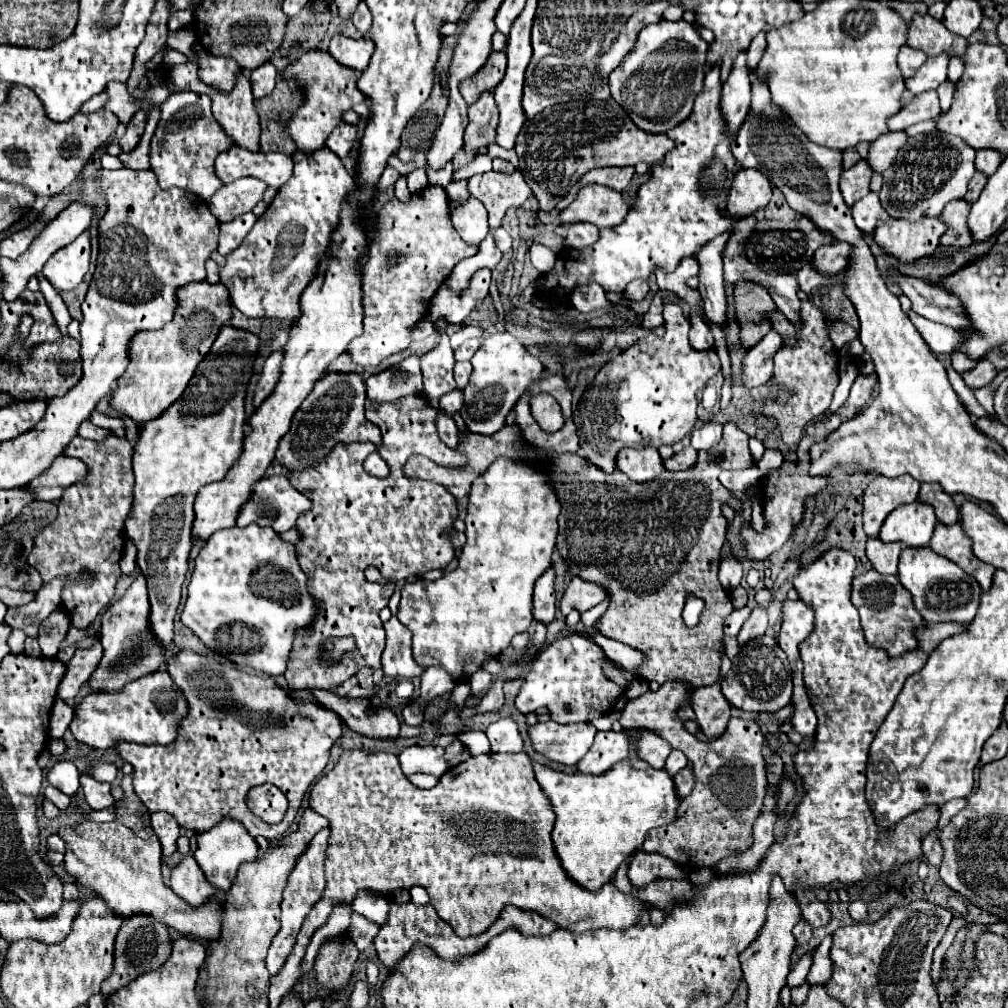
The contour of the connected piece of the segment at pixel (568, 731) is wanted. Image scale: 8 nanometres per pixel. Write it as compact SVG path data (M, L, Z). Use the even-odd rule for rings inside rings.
M548 721L530 727L528 733L538 753L544 753L552 761L574 765L590 749L596 729L592 723L560 725Z

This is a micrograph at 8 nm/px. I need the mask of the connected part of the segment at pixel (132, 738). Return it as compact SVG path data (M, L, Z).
M156 671L136 683L128 683L128 687L116 695L86 695L76 707L70 731L80 743L96 749L108 749L120 741L138 745L168 745L176 741L180 721L186 715L188 701L182 689L172 681L168 671Z

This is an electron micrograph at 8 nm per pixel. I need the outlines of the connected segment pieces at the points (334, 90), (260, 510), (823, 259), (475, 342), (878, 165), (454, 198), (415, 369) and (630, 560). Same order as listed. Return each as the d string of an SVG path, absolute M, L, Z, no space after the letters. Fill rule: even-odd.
M312 49L312 51L302 53L302 57L292 61L284 69L280 79L296 81L302 95L304 95L304 103L296 109L292 119L288 123L284 123L284 133L294 139L296 149L302 151L304 155L312 155L314 151L324 147L324 141L328 139L332 129L338 127L338 123L342 121L342 111L348 111L354 105L364 103L368 99L356 85L356 81L360 79L360 71L340 67L328 55L328 51L320 51L320 49Z
M272 475L272 477L264 477L260 479L256 485L254 485L254 495L252 499L240 509L240 515L238 515L238 527L246 527L250 523L258 523L262 527L272 527L274 531L288 531L290 527L296 525L296 519L306 513L308 509L312 507L312 501L296 491L296 487L292 487L290 479L286 475Z
M836 241L832 245L822 245L816 253L814 253L814 263L818 269L826 271L826 273L836 273L840 269L844 269L844 265L848 265L850 261L850 253L852 253L852 245L846 241Z
M468 339L454 351L454 359L456 361L470 361L472 355L478 351L478 347L480 347L480 339Z
M892 131L880 135L880 139L876 139L870 147L868 163L874 167L874 171L886 171L898 157L900 149L906 147L906 143L908 135L904 131Z
M462 179L462 181L450 181L448 187L446 187L446 193L448 193L448 199L452 203L456 203L458 207L466 205L468 199L472 197L470 191L468 191L468 181L466 179Z
M408 355L396 367L390 367L366 379L366 393L368 399L374 403L398 401L406 395L420 395L422 391L424 385L422 385L420 355Z
M516 423L506 425L496 435L486 437L472 431L460 431L460 443L456 447L462 455L468 457L464 467L442 467L426 457L414 455L408 459L408 467L404 473L420 479L430 479L440 483L452 491L456 499L468 495L470 485L476 477L480 477L500 455L510 457L512 461L524 461L540 467L540 471L548 477L560 505L560 555L570 565L574 575L580 575L587 581L604 583L610 593L608 611L598 619L598 629L602 635L622 641L634 649L646 653L646 663L640 667L640 677L646 681L658 681L660 685L668 679L688 679L694 687L712 685L718 679L722 655L724 655L724 619L734 611L728 593L722 589L718 581L718 557L724 543L724 533L728 521L720 513L722 503L730 503L736 511L740 511L742 503L730 495L728 489L690 489L688 483L632 483L626 475L604 475L596 467L584 467L580 463L580 455L576 453L554 453L538 459L536 447L532 447L524 437ZM694 593L706 601L698 627L690 629L682 621L682 609L686 595Z

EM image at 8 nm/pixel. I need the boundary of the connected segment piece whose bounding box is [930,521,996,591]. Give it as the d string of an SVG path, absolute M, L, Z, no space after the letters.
M960 521L954 525L938 523L934 537L930 541L930 547L932 547L932 551L936 551L936 553L952 559L960 567L964 567L964 571L974 575L978 579L980 587L984 591L988 591L996 569L992 565L976 559L976 555L972 553L972 539L964 533Z

